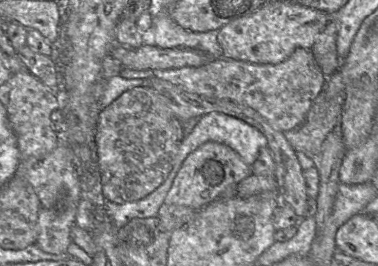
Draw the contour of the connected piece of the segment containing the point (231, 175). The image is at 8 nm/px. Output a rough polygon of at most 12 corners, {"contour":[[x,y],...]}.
{"contour":[[230,147],[191,152],[164,203],[201,209],[252,167]]}

